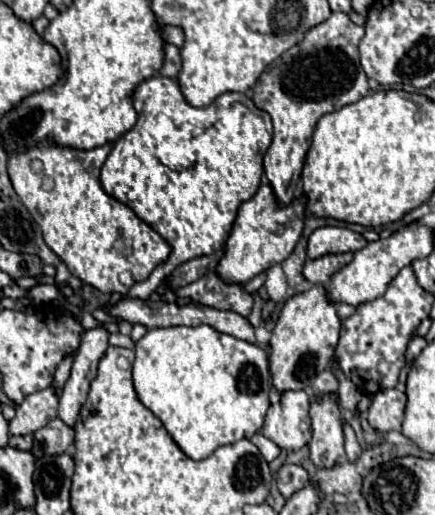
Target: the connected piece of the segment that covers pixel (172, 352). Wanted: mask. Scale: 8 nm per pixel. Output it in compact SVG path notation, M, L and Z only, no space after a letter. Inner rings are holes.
M210 325L148 329L148 333L136 343L132 377L140 403L162 421L176 445L194 461L206 459L222 445L250 439L264 425L264 415L270 407L270 373L266 351L254 343L224 335Z

